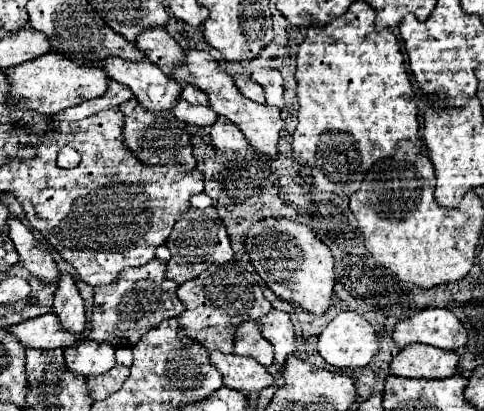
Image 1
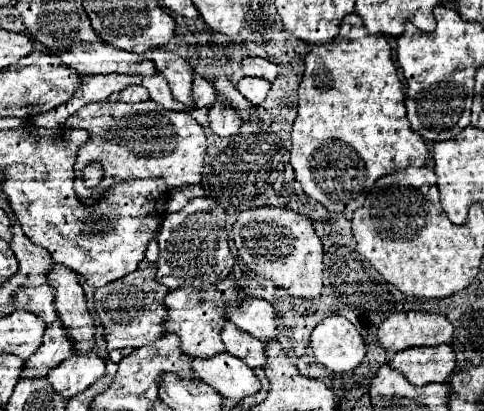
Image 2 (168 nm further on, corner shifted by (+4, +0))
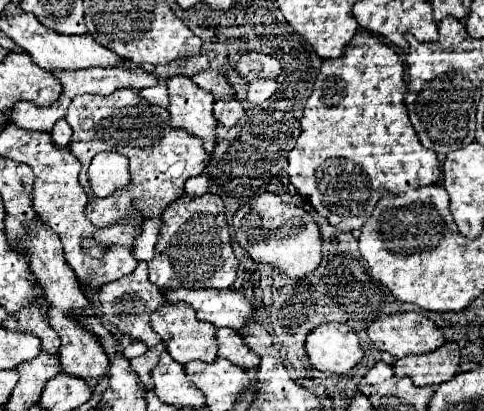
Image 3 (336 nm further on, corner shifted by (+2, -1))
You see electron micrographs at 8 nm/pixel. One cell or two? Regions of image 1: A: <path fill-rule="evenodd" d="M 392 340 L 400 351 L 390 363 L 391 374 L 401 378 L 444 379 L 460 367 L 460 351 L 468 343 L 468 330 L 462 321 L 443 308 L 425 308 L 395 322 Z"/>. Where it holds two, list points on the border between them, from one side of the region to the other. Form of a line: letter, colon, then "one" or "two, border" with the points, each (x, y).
A: two, border (400, 350), (407, 344), (422, 342), (459, 352)

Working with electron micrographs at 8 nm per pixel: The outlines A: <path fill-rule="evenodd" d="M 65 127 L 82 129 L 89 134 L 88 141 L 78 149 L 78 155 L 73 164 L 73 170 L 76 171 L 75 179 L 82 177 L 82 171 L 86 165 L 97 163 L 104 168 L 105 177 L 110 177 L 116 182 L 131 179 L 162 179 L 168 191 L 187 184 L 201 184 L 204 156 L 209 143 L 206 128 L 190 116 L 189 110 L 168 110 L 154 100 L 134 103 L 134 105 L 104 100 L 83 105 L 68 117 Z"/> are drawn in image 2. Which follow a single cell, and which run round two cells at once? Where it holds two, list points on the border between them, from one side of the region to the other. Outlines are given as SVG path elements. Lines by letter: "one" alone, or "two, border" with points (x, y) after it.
A: one

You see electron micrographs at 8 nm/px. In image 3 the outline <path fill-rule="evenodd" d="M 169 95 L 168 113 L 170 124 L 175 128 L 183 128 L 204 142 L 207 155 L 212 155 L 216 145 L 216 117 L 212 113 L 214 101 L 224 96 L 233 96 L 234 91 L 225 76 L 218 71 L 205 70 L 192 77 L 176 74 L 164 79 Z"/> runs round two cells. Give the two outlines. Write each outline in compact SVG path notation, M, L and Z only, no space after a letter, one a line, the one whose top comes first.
M205 70L198 72L198 74L193 75L191 79L199 88L207 90L208 93L212 93L215 100L224 98L224 96L234 95L234 91L230 87L230 84L228 84L225 76L218 71Z
M182 74L164 79L169 95L170 124L183 128L204 142L207 155L212 155L216 145L216 117L212 113L215 98L212 93L199 88L191 77Z

